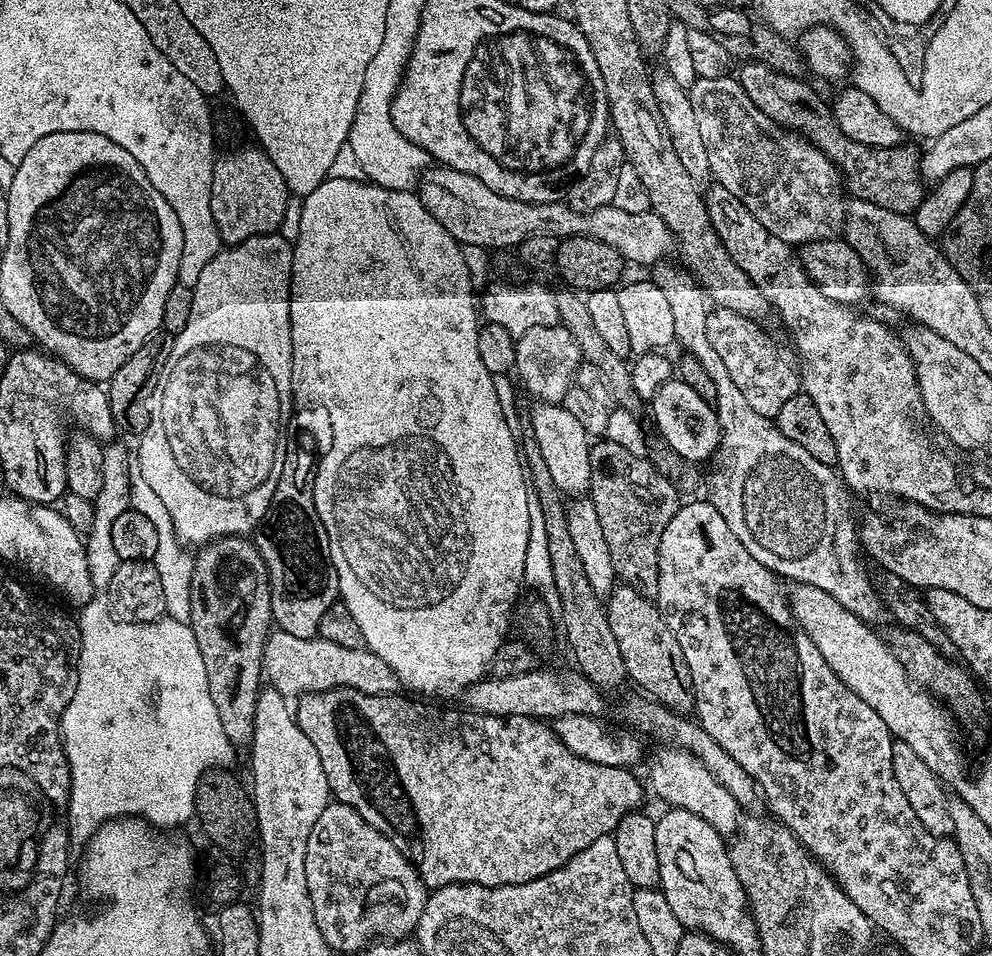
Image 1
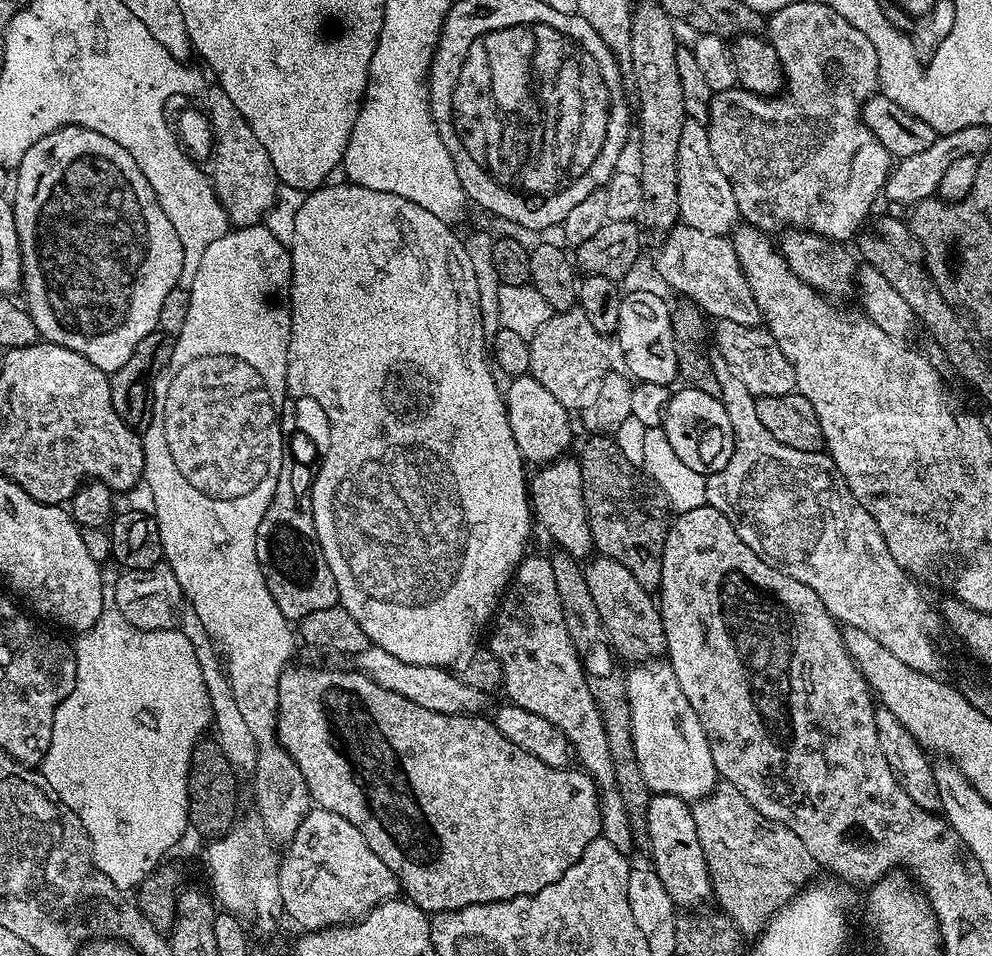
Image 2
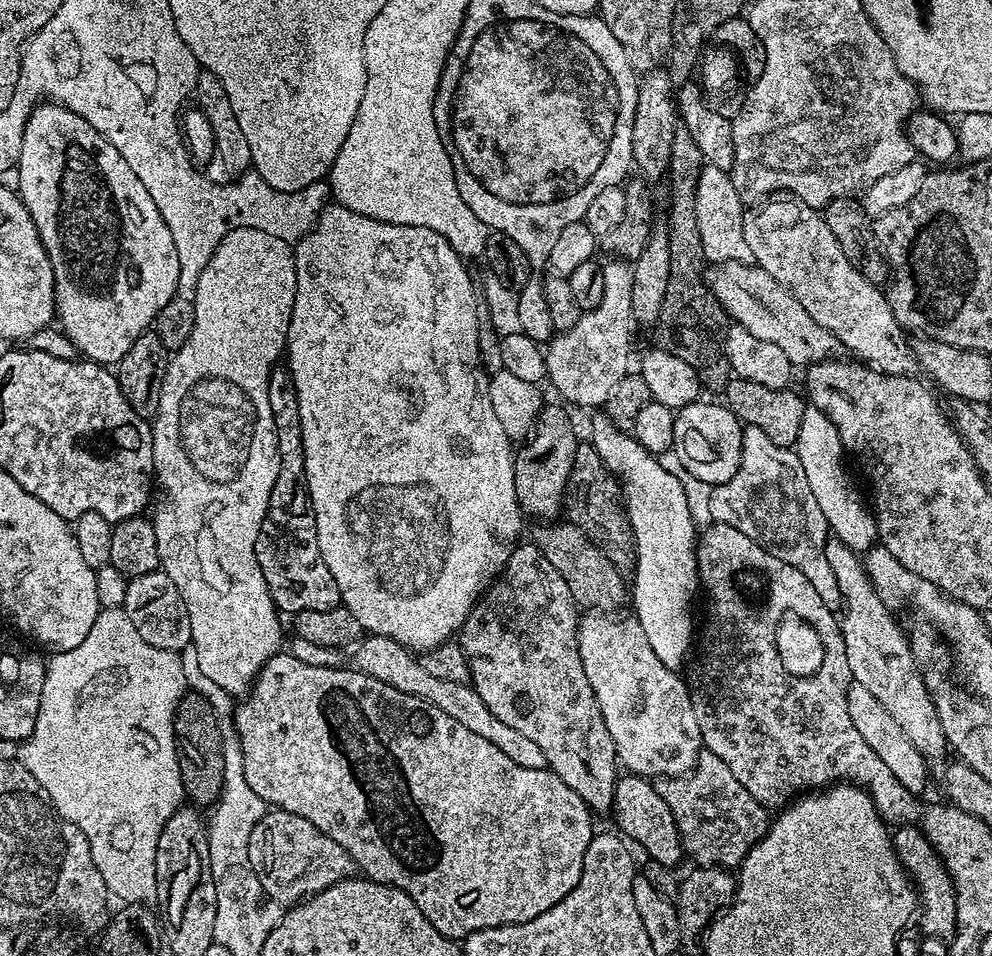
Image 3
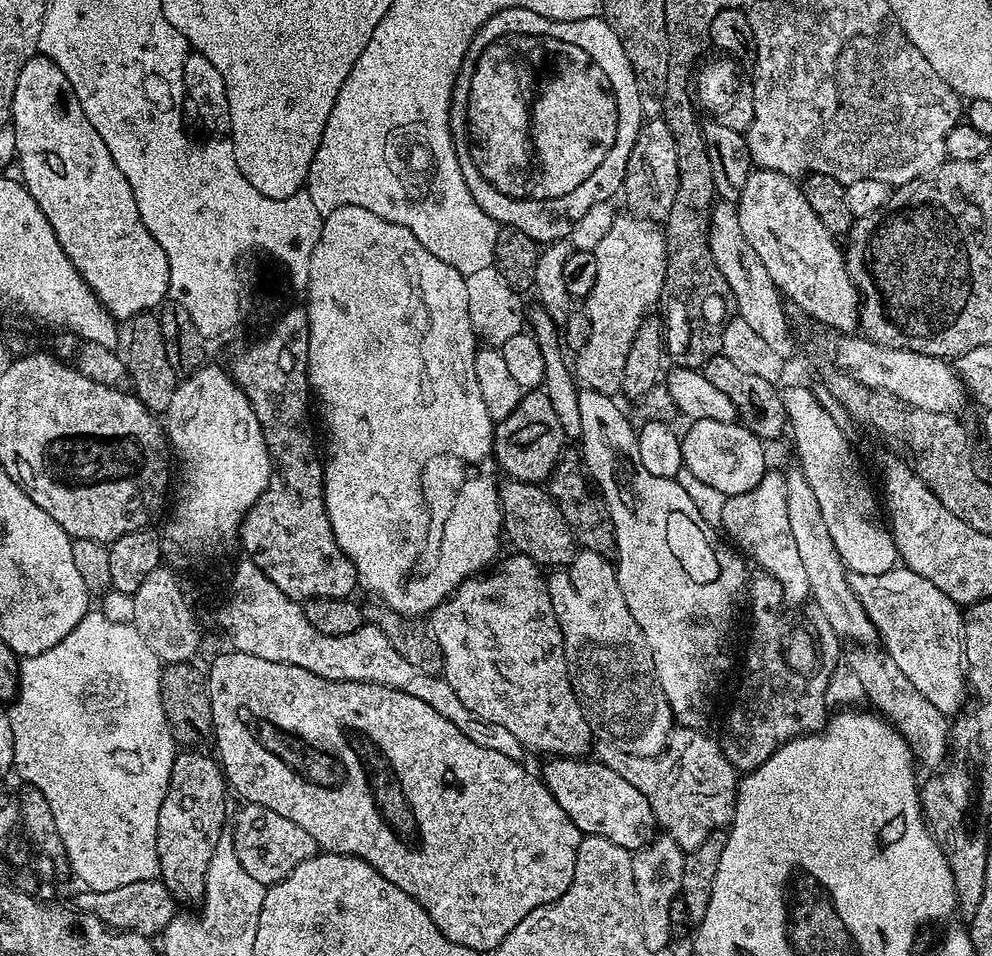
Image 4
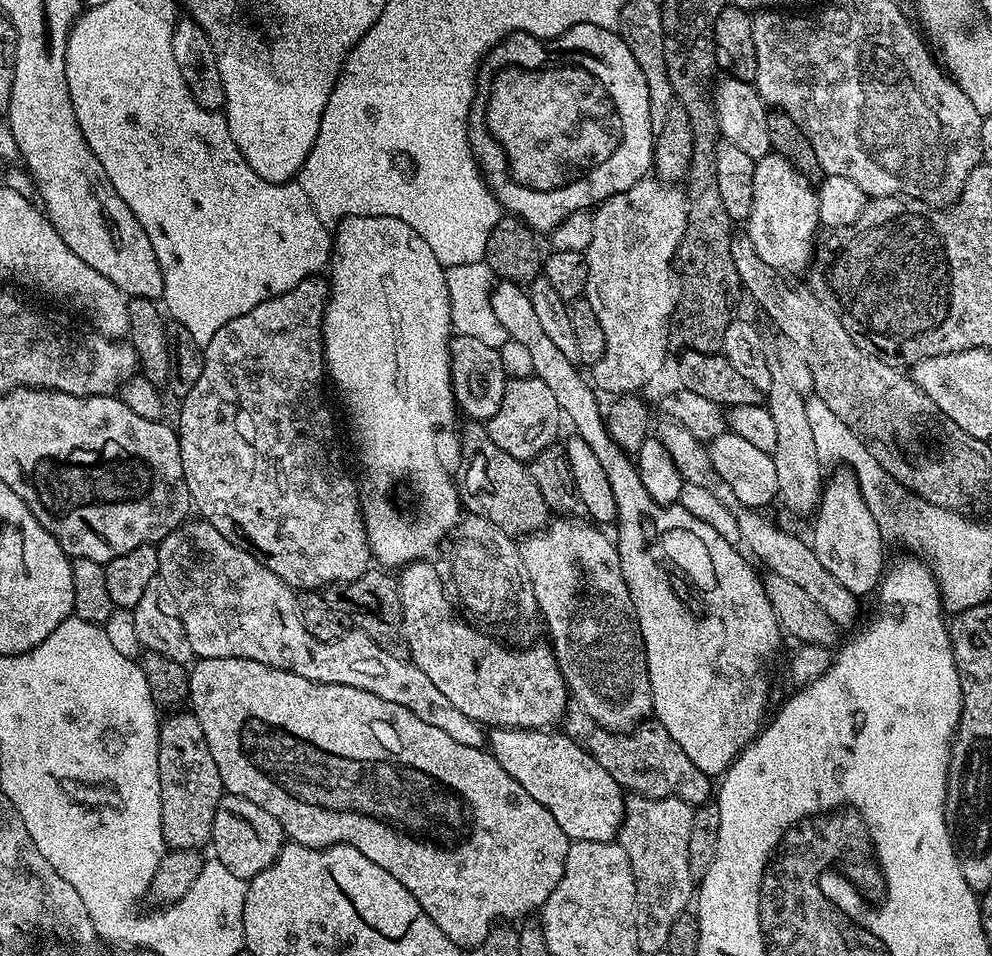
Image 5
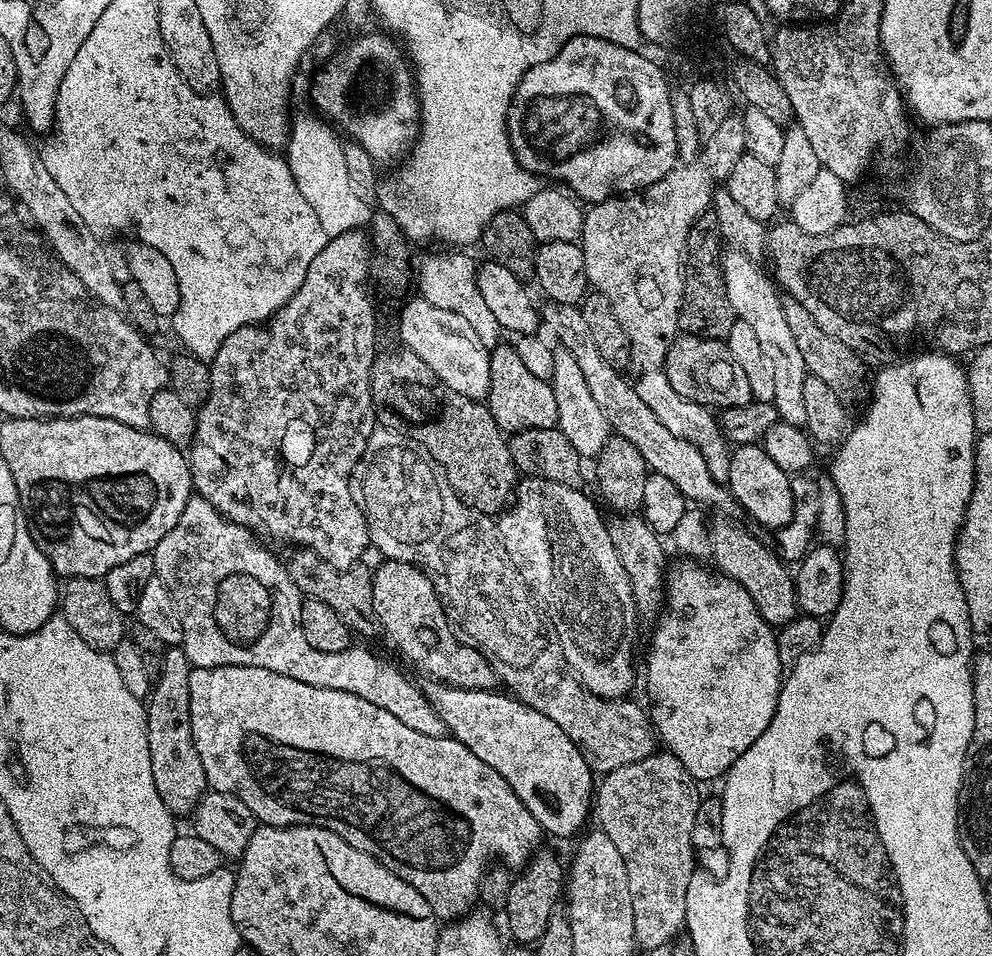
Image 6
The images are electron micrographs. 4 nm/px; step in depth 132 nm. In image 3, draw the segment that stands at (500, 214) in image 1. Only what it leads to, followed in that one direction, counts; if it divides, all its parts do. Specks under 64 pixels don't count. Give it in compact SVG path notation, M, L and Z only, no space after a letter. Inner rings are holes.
M728 260L719 266L711 267L707 271L706 279L716 301L723 306L724 312L733 323L740 324L757 338L781 347L794 366L820 363L835 359L843 353L844 349L838 338L818 326L792 292L786 290L759 265Z

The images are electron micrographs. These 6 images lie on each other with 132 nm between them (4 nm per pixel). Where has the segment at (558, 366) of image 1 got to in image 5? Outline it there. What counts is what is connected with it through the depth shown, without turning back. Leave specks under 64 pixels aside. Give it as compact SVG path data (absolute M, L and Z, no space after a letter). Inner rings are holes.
M645 178L634 182L630 190L622 190L622 194L614 194L609 200L604 200L595 211L592 212L592 221L594 222L594 238L590 242L586 253L588 258L588 277L584 287L583 299L590 302L594 314L598 314L598 323L602 326L602 334L606 334L606 350L598 362L591 365L590 380L601 393L612 392L611 394L632 394L643 384L648 384L664 368L664 359L668 356L670 349L670 325L672 323L672 313L676 311L676 301L678 299L678 284L674 279L674 261L677 259L680 243L686 230L688 221L688 202L689 199L683 187L677 186L672 182L665 182L655 178Z

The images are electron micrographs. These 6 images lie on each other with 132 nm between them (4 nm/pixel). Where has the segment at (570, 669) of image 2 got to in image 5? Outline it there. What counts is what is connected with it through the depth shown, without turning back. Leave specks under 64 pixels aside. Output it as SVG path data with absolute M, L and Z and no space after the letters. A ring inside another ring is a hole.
M416 560L413 564L403 565L398 572L398 587L400 589L400 616L402 619L402 638L406 643L407 651L410 653L410 659L413 664L418 666L418 670L422 670L422 674L426 674L426 678L430 678L430 682L434 682L434 686L438 686L438 690L442 690L442 694L446 694L446 699L453 706L458 706L458 710L462 710L462 714L466 714L466 718L476 720L482 726L495 726L497 728L542 728L551 729L553 726L559 725L563 721L570 707L570 693L568 683L564 681L562 670L556 661L556 654L551 647L536 644L533 648L503 648L498 641L492 636L487 636L484 632L479 632L472 624L467 624L463 620L463 615L456 616L456 612L452 609L452 604L448 601L448 596L444 593L444 584L440 581L440 576L436 573L436 568L432 562L425 560Z

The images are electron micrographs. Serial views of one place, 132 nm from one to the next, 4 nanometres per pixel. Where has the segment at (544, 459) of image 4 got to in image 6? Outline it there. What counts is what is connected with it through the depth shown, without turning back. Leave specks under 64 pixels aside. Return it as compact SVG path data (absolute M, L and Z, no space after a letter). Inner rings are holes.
M500 342L491 349L490 390L487 405L494 422L498 422L501 432L511 434L531 428L557 427L558 405L554 400L554 390L549 381L530 374L530 370L518 358L511 343Z

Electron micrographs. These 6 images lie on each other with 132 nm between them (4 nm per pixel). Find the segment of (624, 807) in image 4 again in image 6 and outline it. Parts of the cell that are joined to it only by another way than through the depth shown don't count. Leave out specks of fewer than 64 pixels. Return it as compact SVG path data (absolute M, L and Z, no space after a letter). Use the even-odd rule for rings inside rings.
M428 680L423 689L424 697L442 718L447 735L462 742L486 766L494 766L549 837L572 836L588 816L590 820L594 808L592 767L582 758L578 746L546 714L538 714L538 710L500 690L451 688L436 680Z

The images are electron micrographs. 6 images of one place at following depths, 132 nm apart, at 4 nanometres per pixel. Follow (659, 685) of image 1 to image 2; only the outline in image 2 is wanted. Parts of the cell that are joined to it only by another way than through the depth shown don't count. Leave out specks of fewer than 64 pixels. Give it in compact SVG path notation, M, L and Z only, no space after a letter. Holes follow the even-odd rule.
M593 555L591 559L583 565L583 574L586 580L586 588L594 600L594 605L598 608L598 615L608 631L609 642L612 645L617 657L632 660L628 662L643 662L653 658L660 658L665 655L668 643L664 633L664 623L660 617L660 610L653 593L646 591L642 586L638 586L634 574L622 566L622 562L614 562L614 558L609 556Z

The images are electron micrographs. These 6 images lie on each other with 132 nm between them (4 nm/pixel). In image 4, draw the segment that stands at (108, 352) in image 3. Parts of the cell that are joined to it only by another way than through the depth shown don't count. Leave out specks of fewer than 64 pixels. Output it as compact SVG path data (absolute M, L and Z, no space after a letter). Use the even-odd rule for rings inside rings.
M31 56L22 66L14 86L10 127L24 187L34 202L38 202L42 214L46 214L62 250L66 250L70 262L88 283L88 289L100 299L100 305L120 322L131 321L139 312L159 309L168 296L170 282L166 250L162 250L150 230L146 230L130 182L126 182L126 174L114 166L114 158L110 150L106 150L102 134L90 126L86 110L82 110L82 102L78 102L74 86L70 86L70 78L66 78L48 56Z

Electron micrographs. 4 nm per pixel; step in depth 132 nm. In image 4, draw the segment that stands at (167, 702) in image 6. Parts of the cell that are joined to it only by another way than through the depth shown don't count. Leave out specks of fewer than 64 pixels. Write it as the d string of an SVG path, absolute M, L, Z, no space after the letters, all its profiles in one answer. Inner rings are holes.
M200 750L177 751L166 798L162 810L158 810L158 876L181 905L203 901L210 858L214 858L214 850L225 835L229 819L224 773L219 763L209 756L203 756Z

